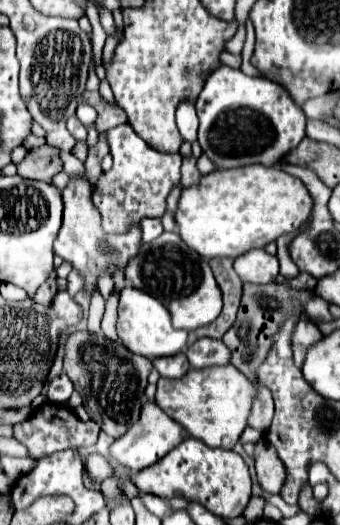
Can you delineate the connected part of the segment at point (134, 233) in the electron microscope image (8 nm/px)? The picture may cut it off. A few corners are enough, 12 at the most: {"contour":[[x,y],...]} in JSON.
{"contour":[[86,178],[62,190],[64,220],[54,254],[78,268],[90,292],[108,266],[122,268],[142,246],[100,230]]}

